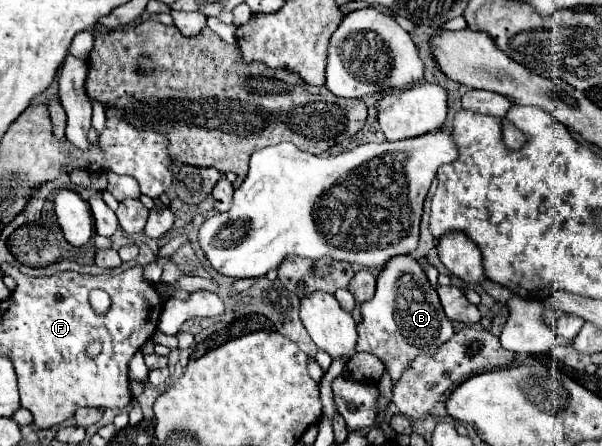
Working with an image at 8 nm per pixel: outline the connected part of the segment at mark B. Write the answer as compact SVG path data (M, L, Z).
M397 256L385 264L377 276L375 296L361 304L361 316L363 320L357 324L357 351L377 356L393 382L399 382L413 358L433 354L435 348L453 336L453 324L445 316L435 288L429 284L419 262L411 256Z

